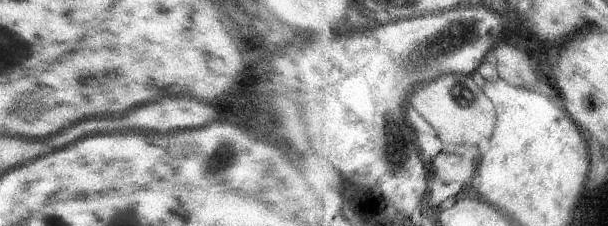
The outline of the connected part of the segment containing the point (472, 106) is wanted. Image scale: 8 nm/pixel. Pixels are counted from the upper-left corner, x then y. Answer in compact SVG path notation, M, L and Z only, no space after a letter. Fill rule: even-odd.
M451 73L435 82L427 82L427 86L419 86L419 90L411 94L411 106L417 108L449 144L481 144L492 138L498 126L495 103L472 75Z

